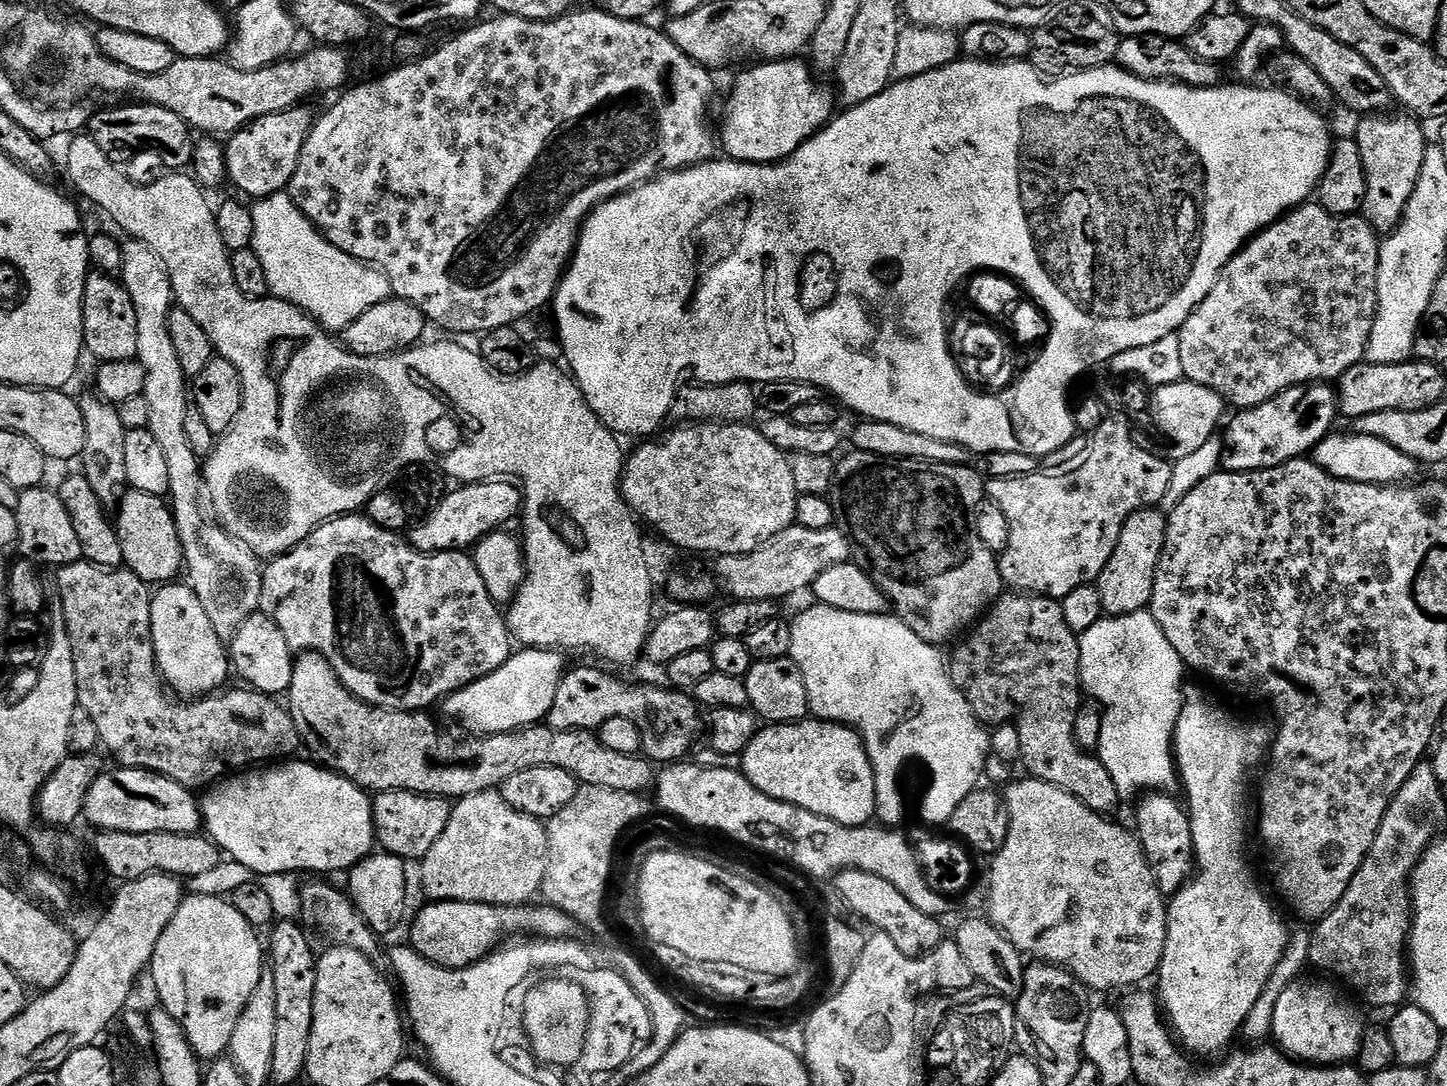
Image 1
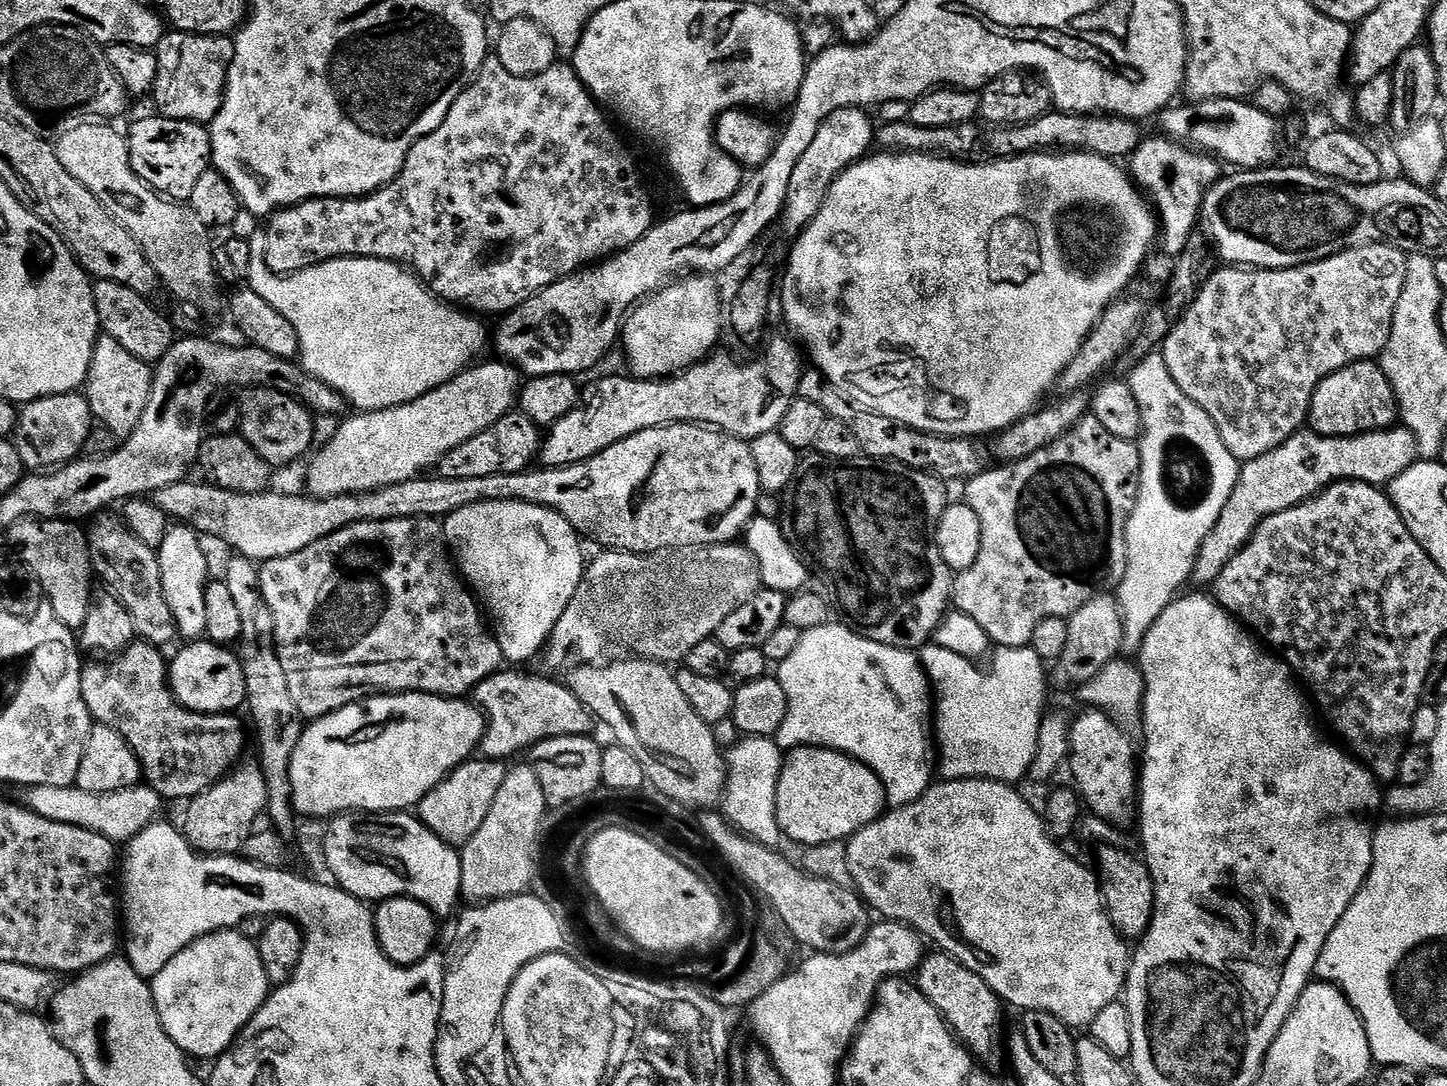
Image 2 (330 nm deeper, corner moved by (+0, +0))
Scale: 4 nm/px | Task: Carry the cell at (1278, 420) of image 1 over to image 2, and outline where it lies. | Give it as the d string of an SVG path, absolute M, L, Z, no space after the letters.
M1360 360L1330 374L1318 386L1308 411L1311 431L1323 436L1360 436L1397 423L1396 395L1376 360Z

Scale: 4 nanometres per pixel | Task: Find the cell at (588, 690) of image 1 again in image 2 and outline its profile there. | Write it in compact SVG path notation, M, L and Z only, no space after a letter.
M501 670L493 674L490 678L486 678L479 684L474 690L474 700L478 705L481 712L484 713L484 719L486 721L484 726L484 737L480 739L479 751L483 753L487 759L490 760L502 760L505 762L511 761L513 758L511 756L516 756L519 752L527 753L531 748L533 748L538 742L543 740L549 740L550 738L566 738L567 736L592 736L594 730L592 730L592 724L594 725L594 717L592 712L584 705L584 703L576 697L568 689L567 683L561 682L560 684L556 680L551 680L548 676L535 676L532 672L524 672L528 670L508 670L512 672L507 672L507 670Z

